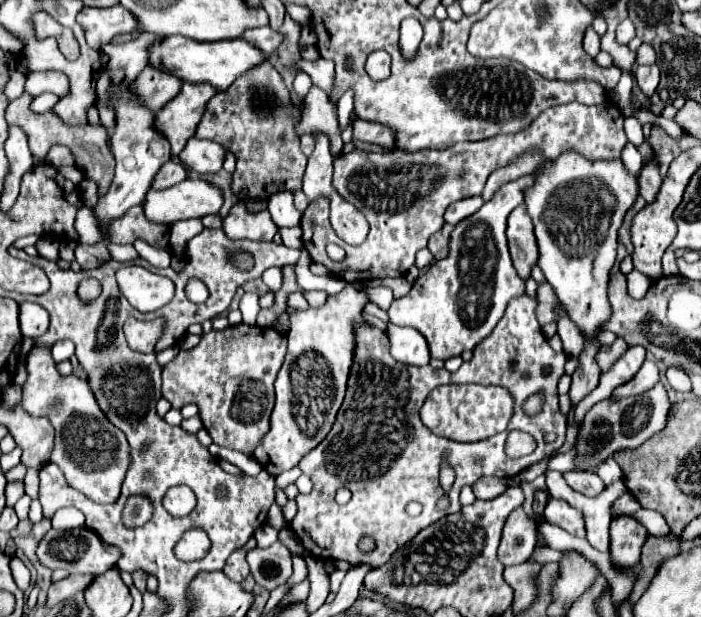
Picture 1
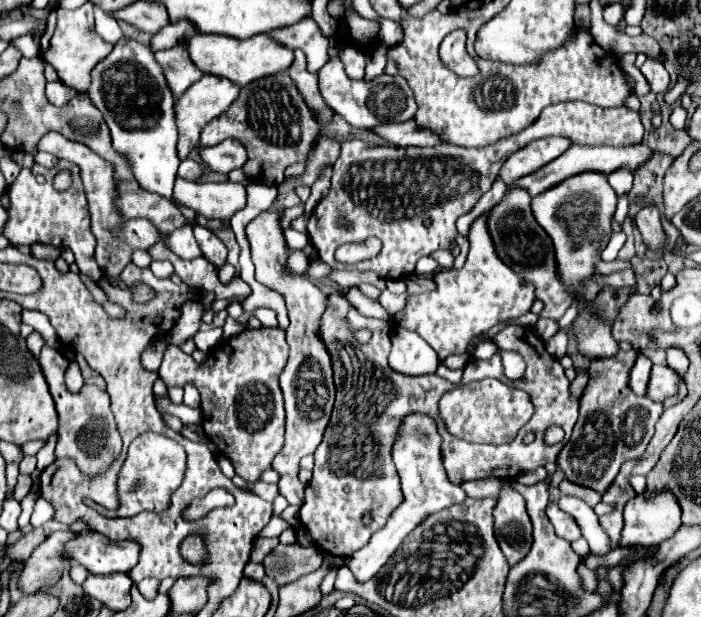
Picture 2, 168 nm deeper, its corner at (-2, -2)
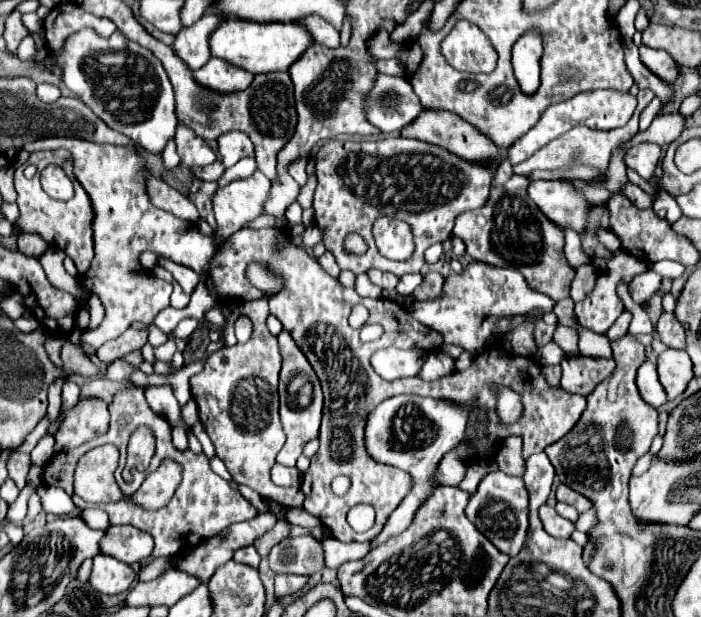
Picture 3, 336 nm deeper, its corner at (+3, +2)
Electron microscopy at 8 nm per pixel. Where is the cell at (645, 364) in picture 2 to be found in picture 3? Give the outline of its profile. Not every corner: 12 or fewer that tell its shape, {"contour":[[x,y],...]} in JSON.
{"contour":[[645,361],[637,371],[641,397],[653,407],[667,401],[657,369]]}

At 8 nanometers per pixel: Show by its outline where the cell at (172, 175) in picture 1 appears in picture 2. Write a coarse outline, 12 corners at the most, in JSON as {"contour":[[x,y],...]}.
{"contour":[[186,159],[178,167],[178,177],[198,181],[202,165]]}

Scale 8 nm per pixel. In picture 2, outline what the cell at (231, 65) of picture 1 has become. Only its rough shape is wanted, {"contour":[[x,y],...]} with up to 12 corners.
{"contour":[[194,35],[192,63],[244,87],[286,71],[292,49],[268,35]]}

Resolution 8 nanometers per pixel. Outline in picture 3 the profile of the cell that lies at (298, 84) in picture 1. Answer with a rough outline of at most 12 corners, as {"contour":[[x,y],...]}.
{"contour":[[321,15],[303,21],[315,43],[339,47],[339,31]]}

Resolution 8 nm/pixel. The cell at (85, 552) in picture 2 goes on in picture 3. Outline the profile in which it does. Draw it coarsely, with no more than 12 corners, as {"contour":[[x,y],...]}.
{"contour":[[111,525],[103,553],[127,565],[147,559],[153,537],[131,525]]}

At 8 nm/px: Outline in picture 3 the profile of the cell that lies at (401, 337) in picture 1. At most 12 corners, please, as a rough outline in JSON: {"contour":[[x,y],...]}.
{"contour":[[381,349],[371,367],[387,381],[415,377],[425,351]]}

